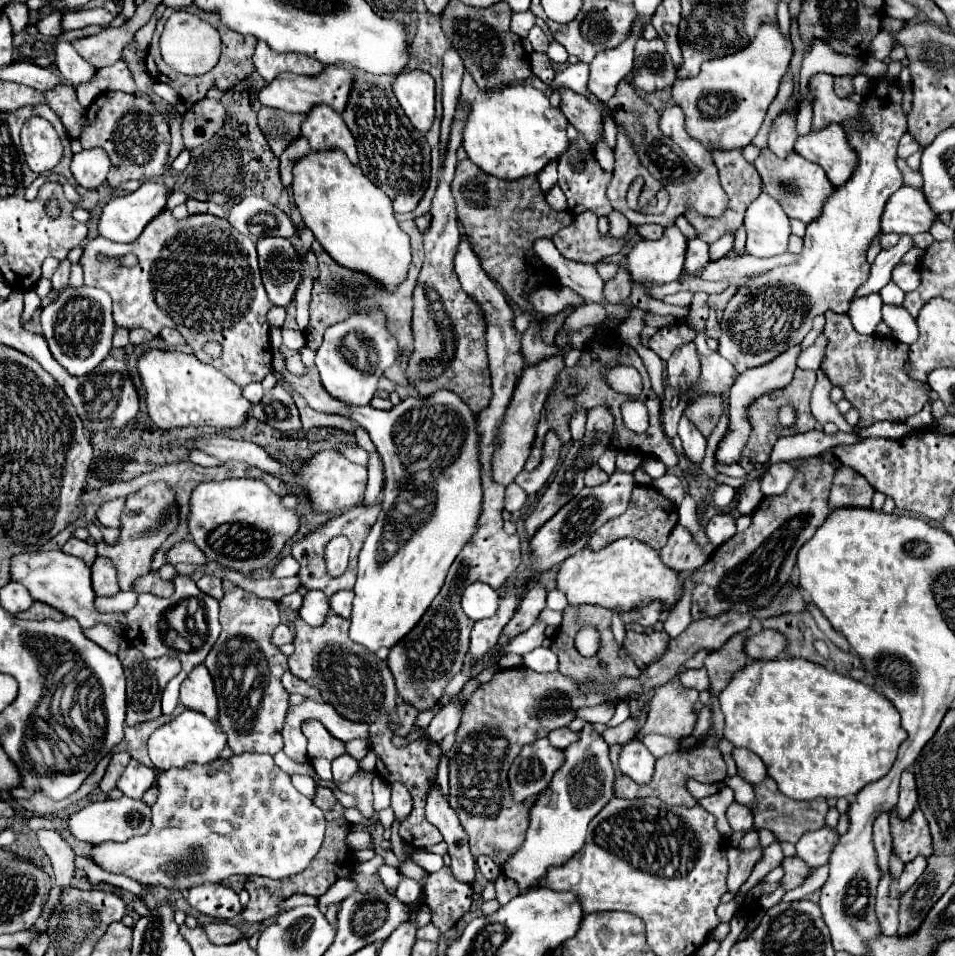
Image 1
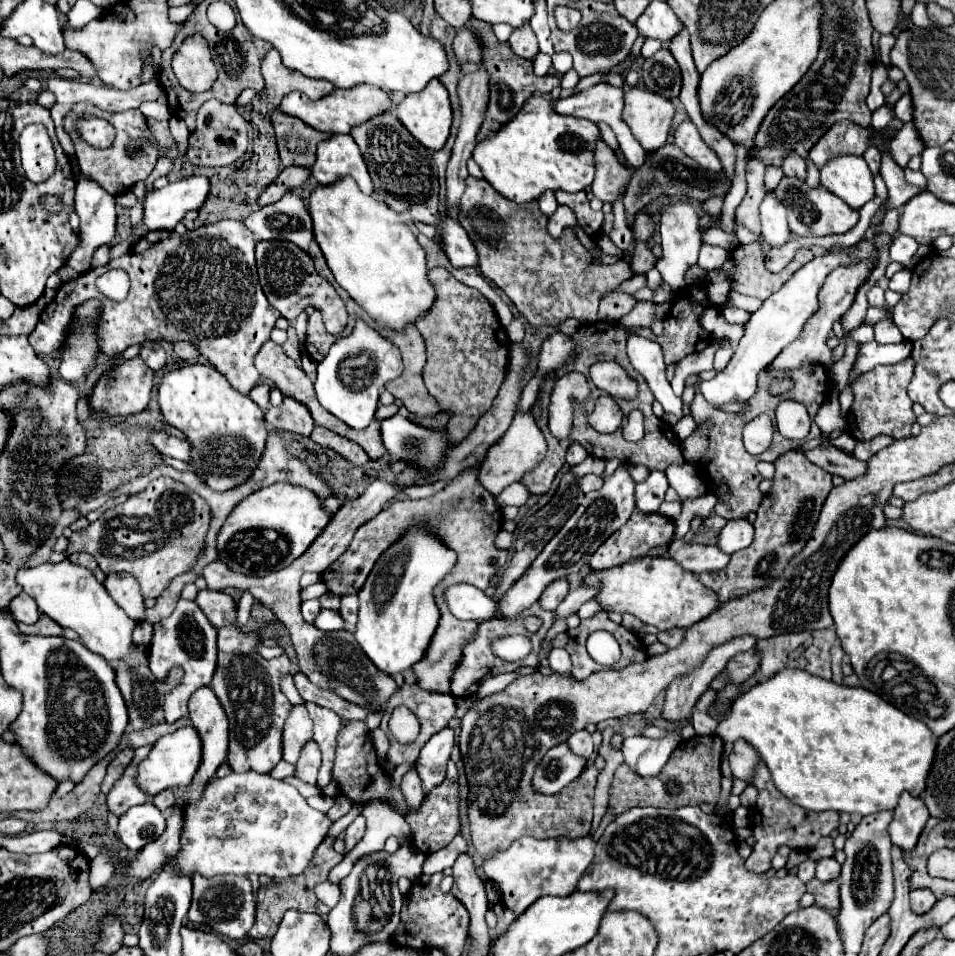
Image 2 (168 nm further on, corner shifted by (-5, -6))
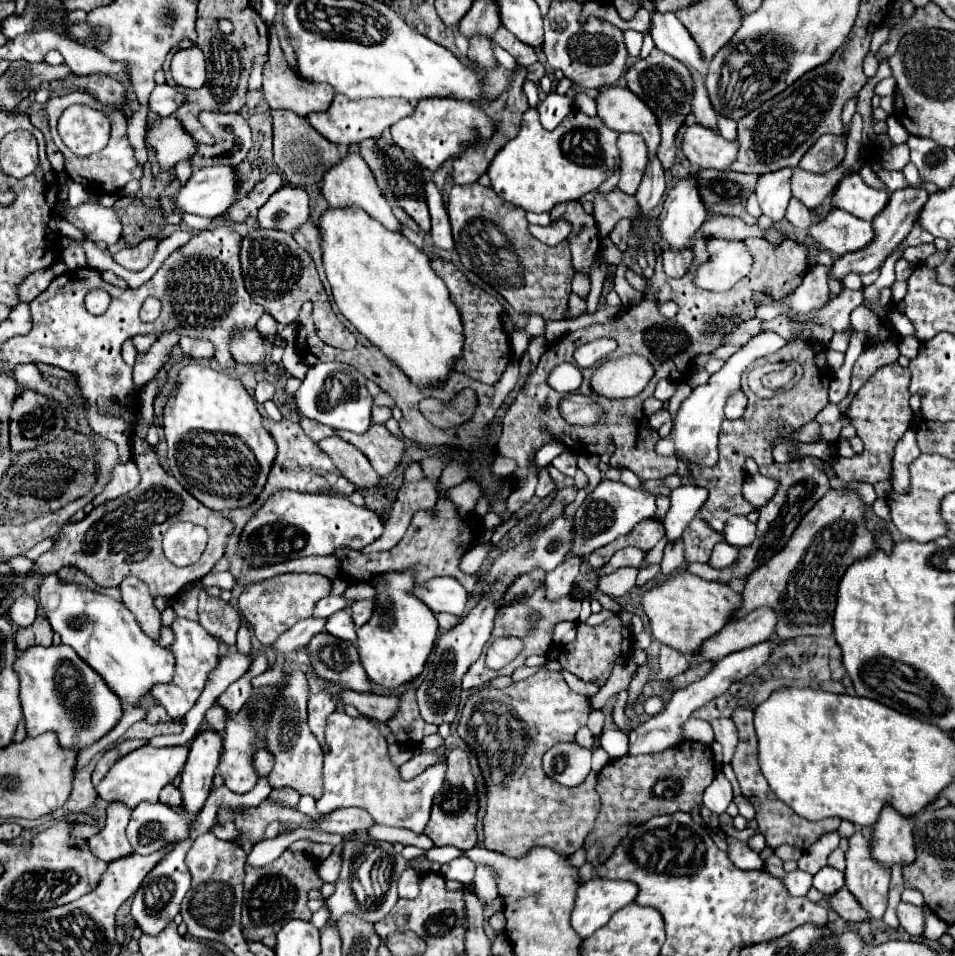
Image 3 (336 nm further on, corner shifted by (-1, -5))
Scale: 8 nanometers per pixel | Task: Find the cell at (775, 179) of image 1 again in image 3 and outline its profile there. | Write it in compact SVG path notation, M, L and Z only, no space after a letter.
M833 209L825 219L813 223L809 233L825 247L825 251L837 257L861 251L875 239L875 231L869 221L857 219L841 209Z

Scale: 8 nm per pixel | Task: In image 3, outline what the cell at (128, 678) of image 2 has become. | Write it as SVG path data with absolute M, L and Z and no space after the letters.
M145 695L145 697L147 697L147 699L143 699L143 701L141 701L141 705L149 709L149 713L147 713L147 719L145 719L145 721L149 721L149 723L161 723L161 721L169 721L167 711L165 711L165 709L163 709L159 703L155 703L151 695Z

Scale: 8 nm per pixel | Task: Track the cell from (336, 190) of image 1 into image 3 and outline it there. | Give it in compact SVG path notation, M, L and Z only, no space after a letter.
M329 209L321 217L323 267L333 289L339 313L367 337L389 361L393 361L417 387L439 387L447 381L453 363L463 355L463 321L457 305L449 297L443 279L429 267L429 257L403 235L385 231L363 211Z

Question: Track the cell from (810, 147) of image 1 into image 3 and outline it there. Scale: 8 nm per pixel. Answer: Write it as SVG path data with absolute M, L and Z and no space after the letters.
M849 173L839 181L833 203L863 221L873 221L889 203L889 193L865 185L859 173Z

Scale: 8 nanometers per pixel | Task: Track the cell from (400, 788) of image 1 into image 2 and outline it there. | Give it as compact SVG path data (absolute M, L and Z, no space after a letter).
M409 770L403 780L401 780L401 792L403 792L403 798L405 798L405 804L409 808L419 808L421 800L425 798L425 792L423 792L423 786L421 786L421 778L417 774L417 770Z

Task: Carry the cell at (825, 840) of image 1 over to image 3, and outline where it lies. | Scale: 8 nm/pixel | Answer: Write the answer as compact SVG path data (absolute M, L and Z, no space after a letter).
M823 867L815 877L813 877L813 887L821 891L823 895L833 895L839 889L845 887L845 875L833 867Z

